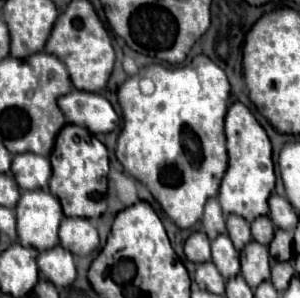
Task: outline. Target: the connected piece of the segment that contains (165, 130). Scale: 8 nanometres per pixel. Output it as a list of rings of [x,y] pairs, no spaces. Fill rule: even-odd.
[[[195,55],[187,65],[177,65],[177,67],[149,65],[139,73],[127,77],[127,81],[117,91],[119,105],[123,109],[123,129],[117,139],[115,155],[119,163],[125,167],[125,171],[129,171],[137,181],[141,181],[151,191],[151,195],[159,201],[163,211],[181,229],[191,229],[201,219],[205,201],[217,195],[221,179],[227,169],[223,123],[225,123],[231,87],[223,69],[219,69],[205,55]],[[141,77],[153,79],[155,91],[151,95],[141,93],[139,89]]]

